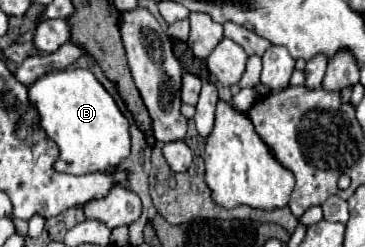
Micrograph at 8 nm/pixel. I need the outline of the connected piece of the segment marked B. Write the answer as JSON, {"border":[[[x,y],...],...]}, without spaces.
{"border":[[[51,70],[29,86],[27,96],[29,102],[37,108],[39,128],[59,148],[59,156],[53,164],[57,172],[77,176],[89,172],[103,172],[115,168],[129,156],[129,120],[121,114],[115,100],[89,70]]]}

